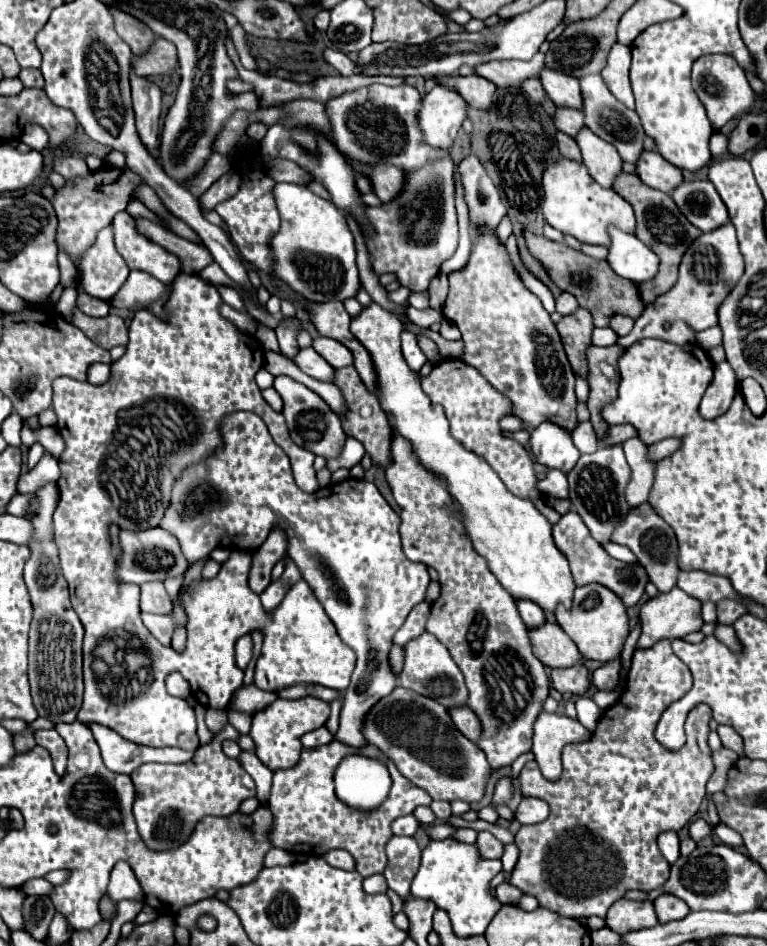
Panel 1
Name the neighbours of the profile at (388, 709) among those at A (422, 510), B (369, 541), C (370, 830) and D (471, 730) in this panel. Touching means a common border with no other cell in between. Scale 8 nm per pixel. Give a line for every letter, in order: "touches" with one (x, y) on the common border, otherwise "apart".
A: touches (485, 756)
B: touches (370, 708)
C: touches (413, 783)
D: touches (459, 729)

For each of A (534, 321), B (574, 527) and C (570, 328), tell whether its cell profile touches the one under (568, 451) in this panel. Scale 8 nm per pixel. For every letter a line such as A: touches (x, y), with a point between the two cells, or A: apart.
A: touches (553, 422)
B: apart
C: apart

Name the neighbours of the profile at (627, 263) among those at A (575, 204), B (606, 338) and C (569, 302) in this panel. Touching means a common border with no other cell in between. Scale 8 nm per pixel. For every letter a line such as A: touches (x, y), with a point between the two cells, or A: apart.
A: touches (617, 228)
B: apart
C: apart

